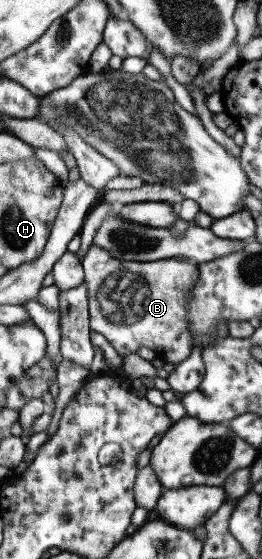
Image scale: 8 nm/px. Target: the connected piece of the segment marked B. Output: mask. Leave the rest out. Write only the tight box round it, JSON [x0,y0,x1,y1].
[80,245,198,364]

